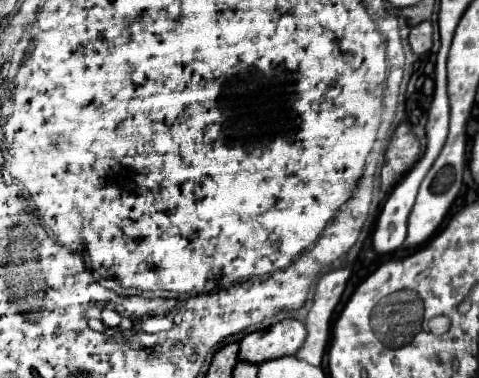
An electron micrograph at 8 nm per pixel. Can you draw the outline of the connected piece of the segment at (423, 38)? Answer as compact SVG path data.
M421 21L419 25L415 25L411 29L409 45L411 45L415 55L423 55L423 53L427 53L431 49L431 43L433 43L431 35L433 35L433 27L431 27L429 21Z

